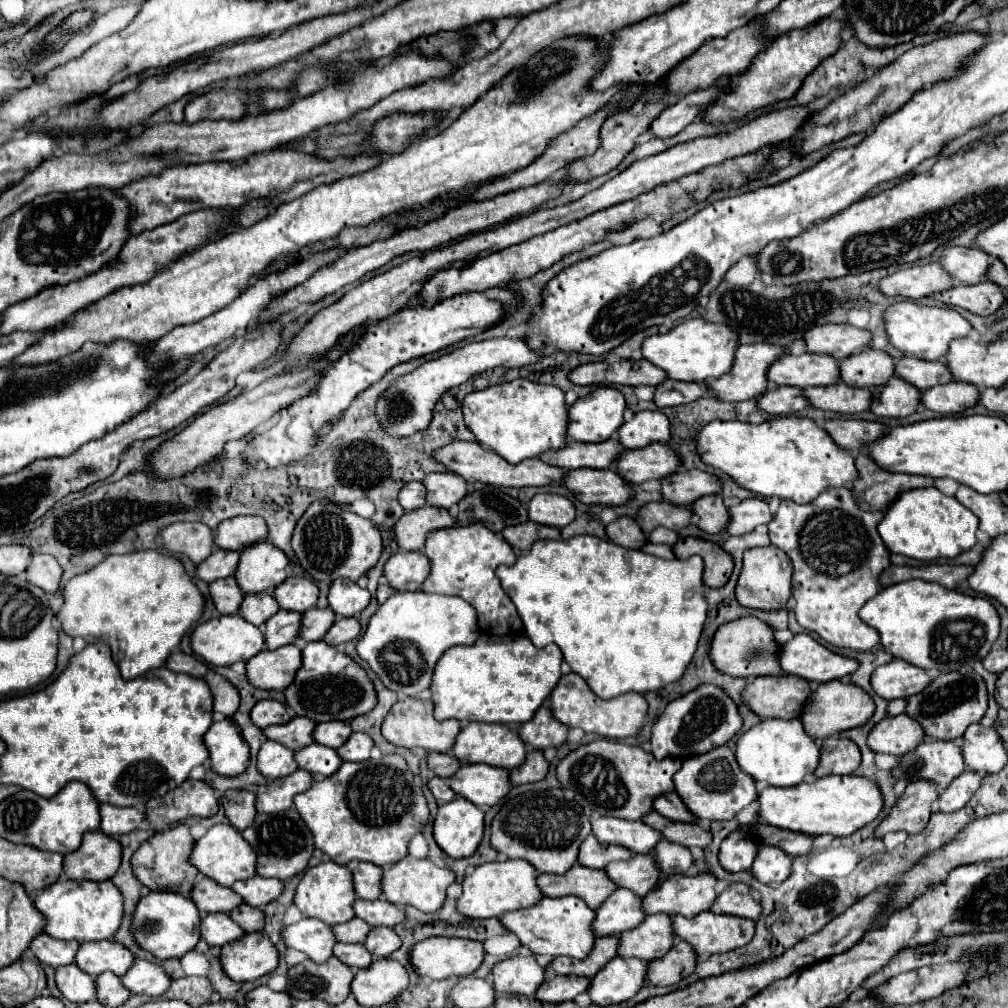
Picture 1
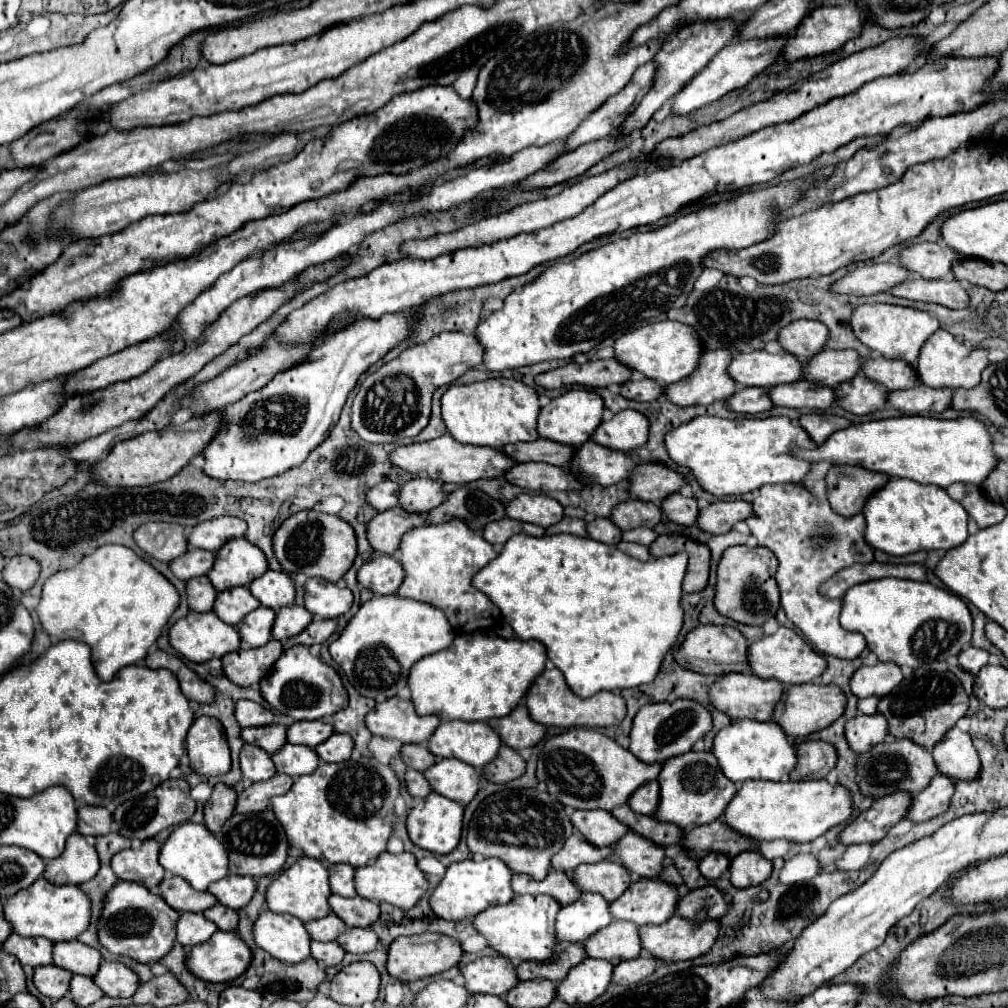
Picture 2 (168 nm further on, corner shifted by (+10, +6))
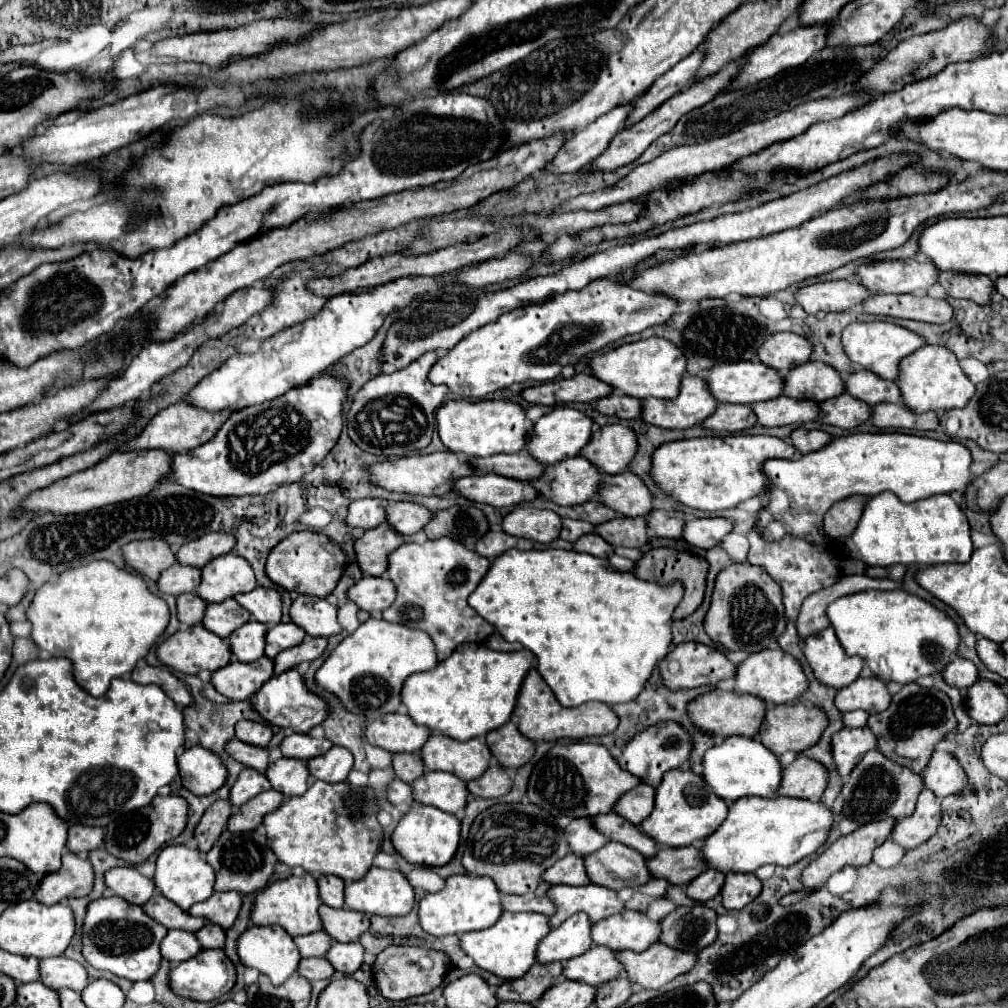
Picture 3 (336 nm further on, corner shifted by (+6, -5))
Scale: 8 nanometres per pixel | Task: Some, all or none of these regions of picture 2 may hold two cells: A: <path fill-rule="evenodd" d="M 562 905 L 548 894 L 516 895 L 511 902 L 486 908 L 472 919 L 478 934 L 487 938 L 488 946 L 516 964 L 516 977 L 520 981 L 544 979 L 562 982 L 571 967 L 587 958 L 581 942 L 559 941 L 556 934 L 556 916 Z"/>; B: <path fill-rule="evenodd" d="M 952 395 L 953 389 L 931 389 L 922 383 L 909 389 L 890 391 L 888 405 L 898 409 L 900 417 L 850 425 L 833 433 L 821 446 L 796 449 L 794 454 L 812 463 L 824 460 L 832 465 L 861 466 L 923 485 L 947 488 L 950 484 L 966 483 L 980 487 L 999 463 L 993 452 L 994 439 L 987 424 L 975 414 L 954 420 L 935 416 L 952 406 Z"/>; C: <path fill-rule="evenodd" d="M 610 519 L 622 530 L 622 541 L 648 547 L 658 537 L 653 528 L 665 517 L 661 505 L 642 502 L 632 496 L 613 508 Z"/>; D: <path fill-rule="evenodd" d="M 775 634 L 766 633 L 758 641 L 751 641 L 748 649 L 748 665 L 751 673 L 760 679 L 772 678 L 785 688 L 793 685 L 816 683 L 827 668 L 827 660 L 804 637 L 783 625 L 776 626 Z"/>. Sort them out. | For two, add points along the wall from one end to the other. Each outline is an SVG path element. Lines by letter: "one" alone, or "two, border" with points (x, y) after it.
A: two, border (560, 941), (546, 959), (530, 959), (516, 964)
B: two, border (901, 414), (930, 413), (934, 415)
C: two, border (652, 529), (645, 525), (639, 525), (622, 532)
D: one

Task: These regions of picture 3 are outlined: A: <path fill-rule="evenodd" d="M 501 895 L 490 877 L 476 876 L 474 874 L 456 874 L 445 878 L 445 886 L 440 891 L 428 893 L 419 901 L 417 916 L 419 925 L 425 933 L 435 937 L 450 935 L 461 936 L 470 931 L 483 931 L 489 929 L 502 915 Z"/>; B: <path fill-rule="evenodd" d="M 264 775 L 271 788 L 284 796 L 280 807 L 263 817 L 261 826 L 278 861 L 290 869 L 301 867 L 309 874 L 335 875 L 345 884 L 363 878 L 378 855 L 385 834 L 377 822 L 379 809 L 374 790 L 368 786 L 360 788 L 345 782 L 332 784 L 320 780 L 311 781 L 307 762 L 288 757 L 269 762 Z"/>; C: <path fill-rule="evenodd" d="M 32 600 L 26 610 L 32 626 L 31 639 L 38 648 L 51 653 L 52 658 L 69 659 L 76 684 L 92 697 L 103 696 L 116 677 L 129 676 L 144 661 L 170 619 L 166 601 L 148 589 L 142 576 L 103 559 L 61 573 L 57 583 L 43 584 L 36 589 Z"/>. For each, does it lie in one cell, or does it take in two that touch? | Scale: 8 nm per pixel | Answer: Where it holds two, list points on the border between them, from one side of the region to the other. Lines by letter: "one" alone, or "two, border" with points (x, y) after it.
A: one
B: two, border (311, 781), (302, 794), (284, 798)
C: one

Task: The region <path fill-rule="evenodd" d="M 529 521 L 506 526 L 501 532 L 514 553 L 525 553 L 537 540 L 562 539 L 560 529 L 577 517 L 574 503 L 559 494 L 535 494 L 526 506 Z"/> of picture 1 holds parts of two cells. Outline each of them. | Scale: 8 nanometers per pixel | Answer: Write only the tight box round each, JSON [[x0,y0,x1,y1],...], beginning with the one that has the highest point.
[[526,494,577,529],[501,521,562,554]]

